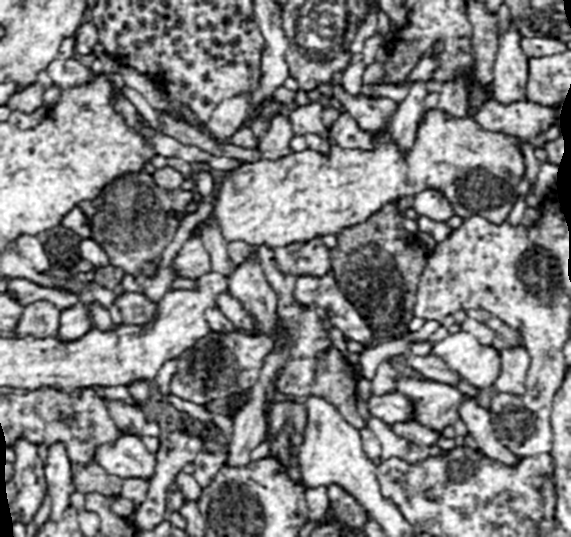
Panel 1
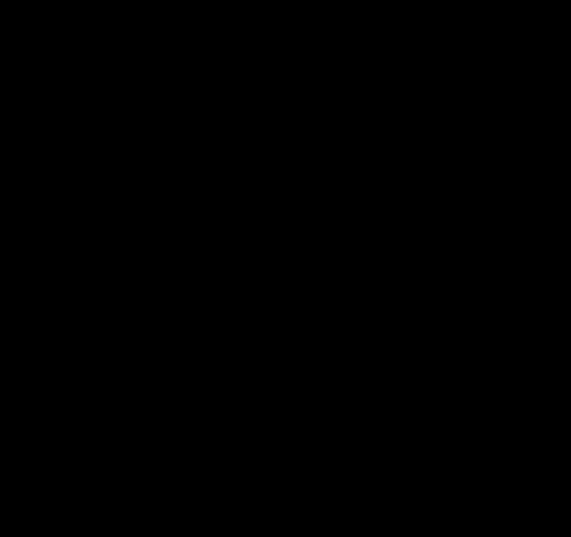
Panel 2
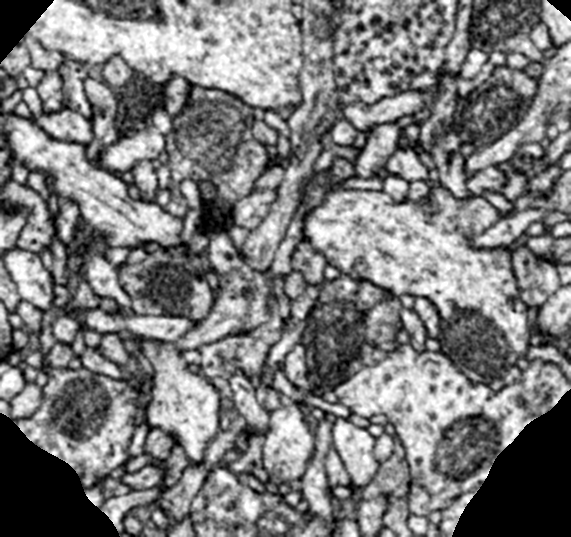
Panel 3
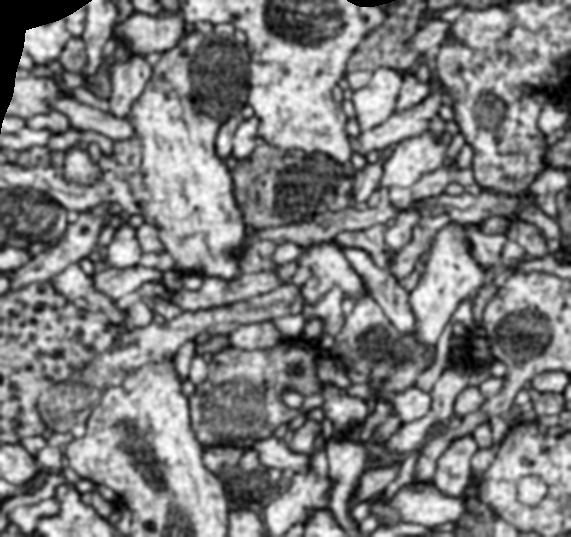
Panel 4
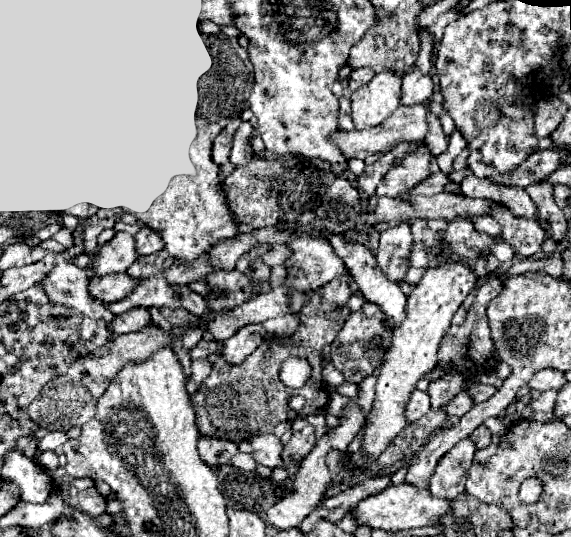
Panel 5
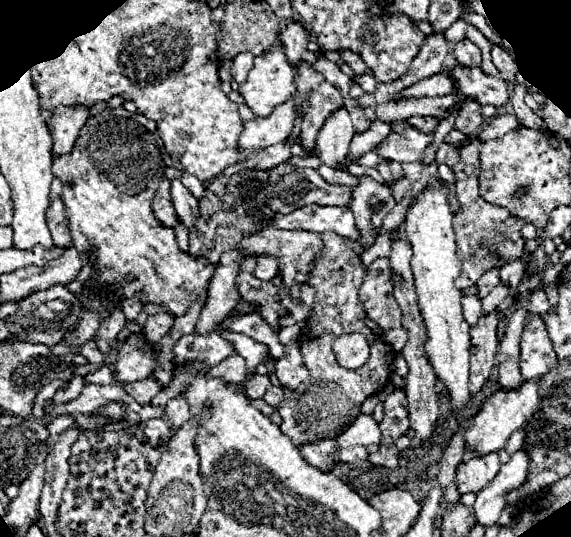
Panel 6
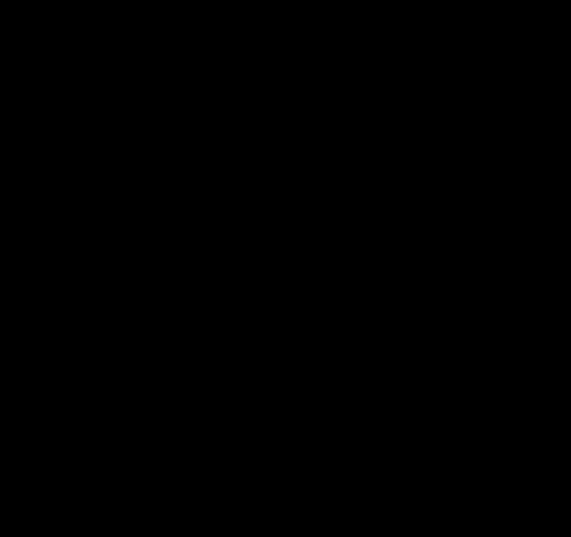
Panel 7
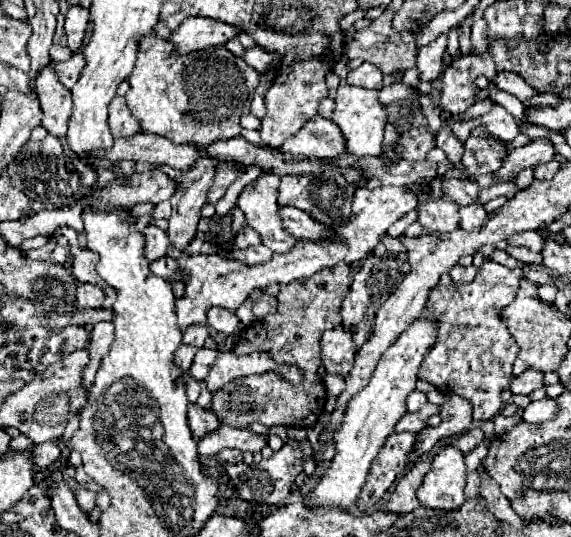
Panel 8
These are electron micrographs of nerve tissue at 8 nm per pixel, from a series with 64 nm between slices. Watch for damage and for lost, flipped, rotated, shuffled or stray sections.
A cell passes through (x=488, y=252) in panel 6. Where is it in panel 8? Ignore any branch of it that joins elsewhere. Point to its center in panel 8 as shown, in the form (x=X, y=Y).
(x=475, y=358)

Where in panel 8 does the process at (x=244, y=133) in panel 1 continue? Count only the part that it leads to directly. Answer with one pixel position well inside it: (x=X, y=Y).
(x=103, y=335)

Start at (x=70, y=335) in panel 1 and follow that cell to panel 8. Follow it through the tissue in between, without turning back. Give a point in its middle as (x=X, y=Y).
(x=228, y=437)

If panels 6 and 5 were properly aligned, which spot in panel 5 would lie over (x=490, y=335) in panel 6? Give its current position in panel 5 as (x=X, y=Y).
(x=419, y=437)

